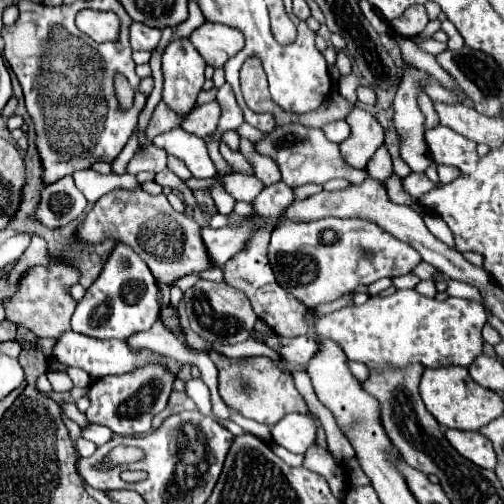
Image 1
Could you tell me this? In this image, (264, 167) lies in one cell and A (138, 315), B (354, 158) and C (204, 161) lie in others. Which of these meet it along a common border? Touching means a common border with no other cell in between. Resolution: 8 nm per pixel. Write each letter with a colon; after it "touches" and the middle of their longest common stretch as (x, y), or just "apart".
A: apart
B: apart
C: apart

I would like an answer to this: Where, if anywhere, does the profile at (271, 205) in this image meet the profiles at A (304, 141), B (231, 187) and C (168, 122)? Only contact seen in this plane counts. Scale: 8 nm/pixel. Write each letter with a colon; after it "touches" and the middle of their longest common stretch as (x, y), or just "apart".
A: touches (287, 184)
B: touches (259, 192)
C: apart

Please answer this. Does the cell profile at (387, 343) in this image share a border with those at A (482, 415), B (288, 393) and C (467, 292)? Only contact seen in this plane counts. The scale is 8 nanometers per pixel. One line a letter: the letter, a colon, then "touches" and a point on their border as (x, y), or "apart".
A: touches (447, 366)
B: apart
C: touches (466, 298)

